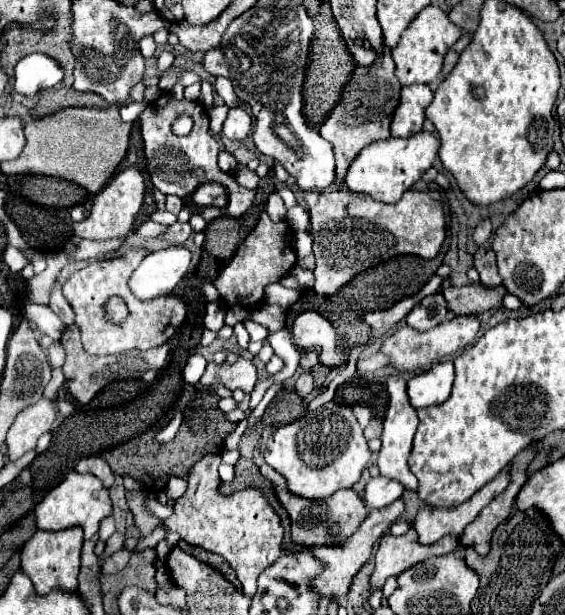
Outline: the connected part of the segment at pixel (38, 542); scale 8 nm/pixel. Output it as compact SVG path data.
M68 528L62 532L42 532L38 530L22 548L20 566L22 572L32 580L38 594L48 594L54 588L76 592L78 588L78 570L80 570L80 552L82 552L82 528Z

